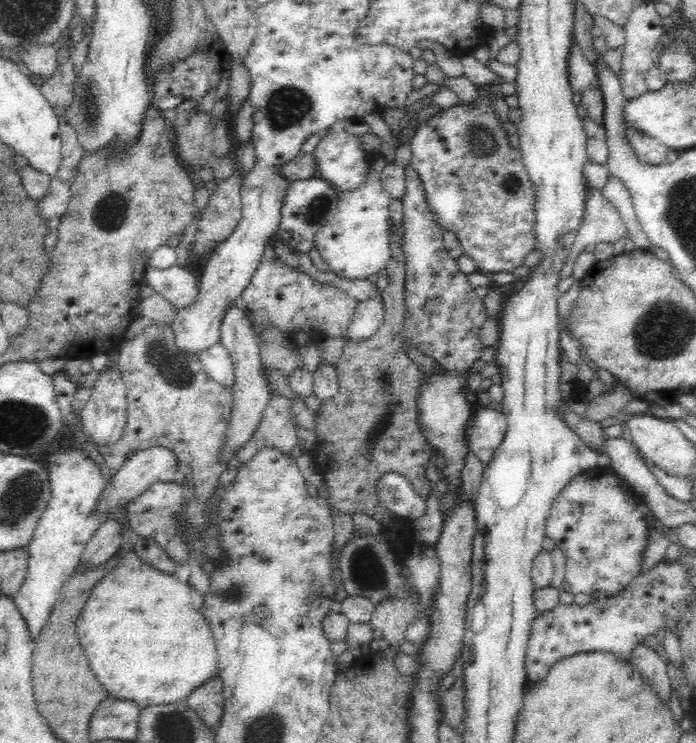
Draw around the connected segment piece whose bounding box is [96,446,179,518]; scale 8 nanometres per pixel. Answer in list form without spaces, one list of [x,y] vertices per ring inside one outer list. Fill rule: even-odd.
[[[152,446],[144,450],[136,451],[123,462],[120,470],[114,471],[113,476],[106,480],[108,488],[104,490],[104,494],[98,500],[98,511],[108,511],[110,518],[116,518],[115,511],[122,507],[126,508],[127,504],[135,499],[139,494],[142,494],[151,484],[157,482],[172,482],[179,479],[177,474],[179,460],[176,458],[173,450],[162,446]]]

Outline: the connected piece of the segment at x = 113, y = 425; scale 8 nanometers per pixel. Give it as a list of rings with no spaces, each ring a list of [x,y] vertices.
[[[105,368],[98,376],[98,380],[91,386],[90,398],[81,408],[79,418],[82,422],[82,431],[93,438],[92,443],[100,446],[112,446],[120,440],[125,427],[127,415],[126,387],[117,368]]]

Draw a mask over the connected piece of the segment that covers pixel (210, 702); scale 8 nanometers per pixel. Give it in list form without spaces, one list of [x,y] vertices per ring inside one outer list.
[[[216,674],[194,689],[186,698],[188,708],[198,713],[204,724],[218,726],[223,715],[223,684]]]

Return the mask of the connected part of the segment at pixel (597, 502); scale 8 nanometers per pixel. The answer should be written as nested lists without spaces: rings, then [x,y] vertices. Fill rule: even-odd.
[[[594,467],[582,472],[582,474],[574,476],[567,483],[566,486],[558,493],[558,496],[554,499],[552,504],[551,513],[546,519],[546,536],[552,538],[555,544],[562,550],[566,558],[566,570],[565,570],[565,580],[561,586],[561,589],[568,591],[573,594],[578,594],[578,592],[583,592],[590,594],[594,599],[600,599],[604,597],[614,597],[620,591],[626,588],[626,585],[630,584],[634,578],[641,572],[641,562],[643,557],[644,549],[647,545],[647,538],[649,535],[649,524],[646,518],[650,516],[651,508],[648,503],[643,499],[643,496],[638,493],[623,477],[621,477],[615,470],[604,467]]]

